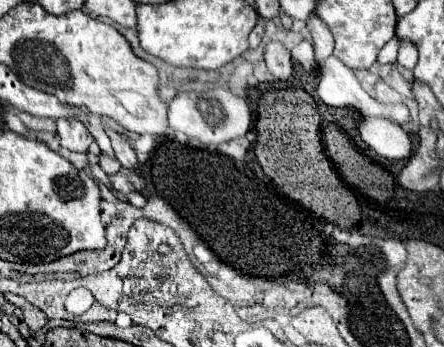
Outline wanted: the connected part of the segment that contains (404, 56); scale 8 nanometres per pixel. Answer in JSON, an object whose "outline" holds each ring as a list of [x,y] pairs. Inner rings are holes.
{"outline":[[[401,40],[401,48],[399,48],[399,58],[397,58],[397,62],[399,62],[401,66],[405,66],[407,70],[413,70],[415,64],[417,64],[417,52],[415,52],[415,50],[411,48],[411,44],[405,42],[405,40]]]}

